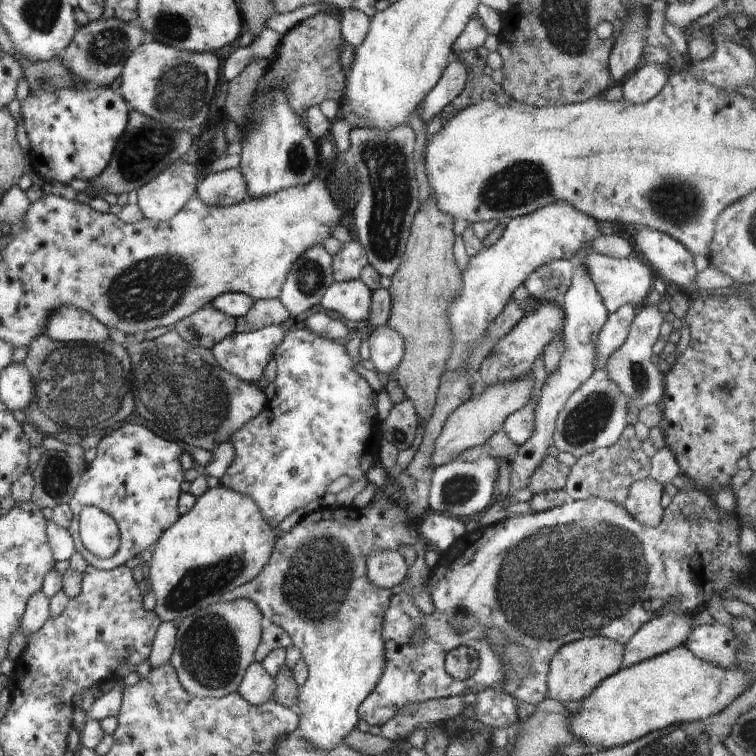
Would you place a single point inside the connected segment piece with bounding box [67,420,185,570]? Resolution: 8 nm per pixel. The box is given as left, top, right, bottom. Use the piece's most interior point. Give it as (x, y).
(136, 477)

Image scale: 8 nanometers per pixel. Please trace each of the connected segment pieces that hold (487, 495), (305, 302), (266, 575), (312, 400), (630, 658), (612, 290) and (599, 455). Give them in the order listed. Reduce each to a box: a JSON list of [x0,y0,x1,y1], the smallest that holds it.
[[429,455,504,520],[279,245,334,316],[220,489,419,750],[219,327,381,530],[622,612,693,666],[581,253,655,313],[565,425,651,504]]

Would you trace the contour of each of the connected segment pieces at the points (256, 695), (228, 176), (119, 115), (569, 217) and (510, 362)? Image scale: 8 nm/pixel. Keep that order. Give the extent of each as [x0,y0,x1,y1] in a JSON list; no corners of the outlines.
[[237,660,276,705],[196,168,250,207],[20,84,130,184],[446,199,600,371],[477,301,563,385]]

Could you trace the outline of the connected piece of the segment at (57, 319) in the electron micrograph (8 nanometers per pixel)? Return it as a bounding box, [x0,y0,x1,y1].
[44,305,110,343]

